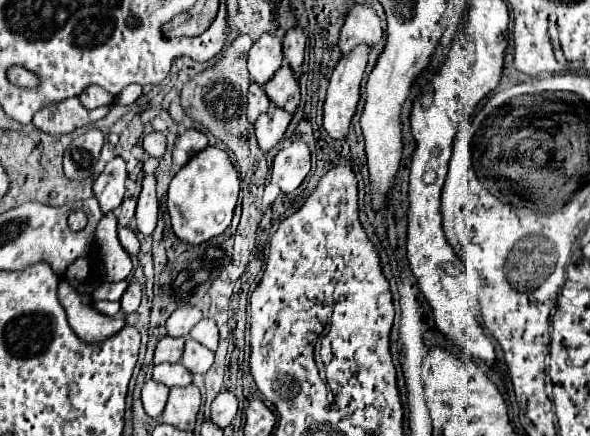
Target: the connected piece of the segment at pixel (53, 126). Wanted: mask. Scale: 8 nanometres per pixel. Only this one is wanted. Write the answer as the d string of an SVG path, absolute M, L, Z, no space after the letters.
M69 98L63 100L61 104L51 104L49 108L41 108L33 116L33 124L43 132L63 134L63 132L73 132L75 128L81 128L103 116L107 116L107 106L87 110L79 98Z

